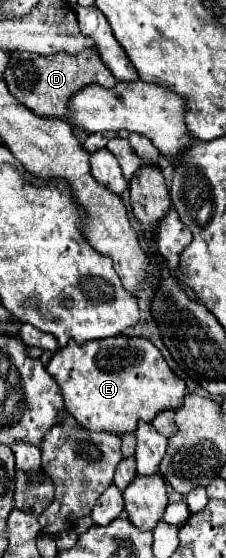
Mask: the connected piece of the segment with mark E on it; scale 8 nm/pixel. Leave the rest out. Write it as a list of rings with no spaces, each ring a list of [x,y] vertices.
[[[112,336],[84,344],[70,340],[66,348],[52,354],[46,370],[62,390],[64,410],[92,432],[134,432],[138,420],[152,422],[162,408],[178,408],[186,390],[184,380],[170,370],[160,350],[146,338]]]

